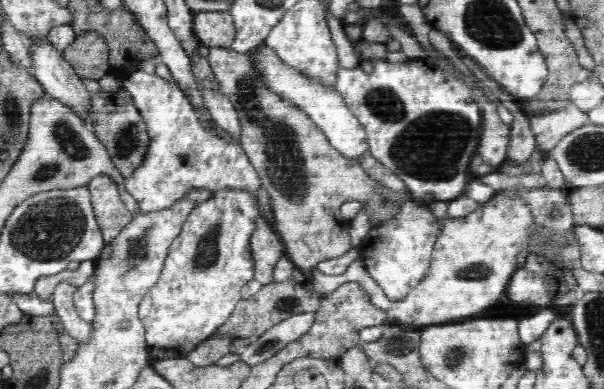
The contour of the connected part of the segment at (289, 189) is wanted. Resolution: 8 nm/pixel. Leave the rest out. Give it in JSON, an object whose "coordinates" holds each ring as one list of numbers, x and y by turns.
{"coordinates":[[209,47,207,59,216,75,219,90,236,109,240,120,240,142,256,172,263,179,264,188,270,196,275,220,274,231,281,239,285,255,298,269,309,276,310,272,316,269,318,262,346,255,348,251,355,248,351,243,348,223,340,214,341,204,346,201,366,204,372,224,378,226,388,221,404,202,381,204,381,198,377,194,377,182,360,166,359,159,346,157,338,152,329,143,322,129,308,118,300,107,296,107,292,101,274,92,269,92,261,78,257,76,258,69,254,67,254,56,256,56,254,49,248,53,236,53,227,49]]}

